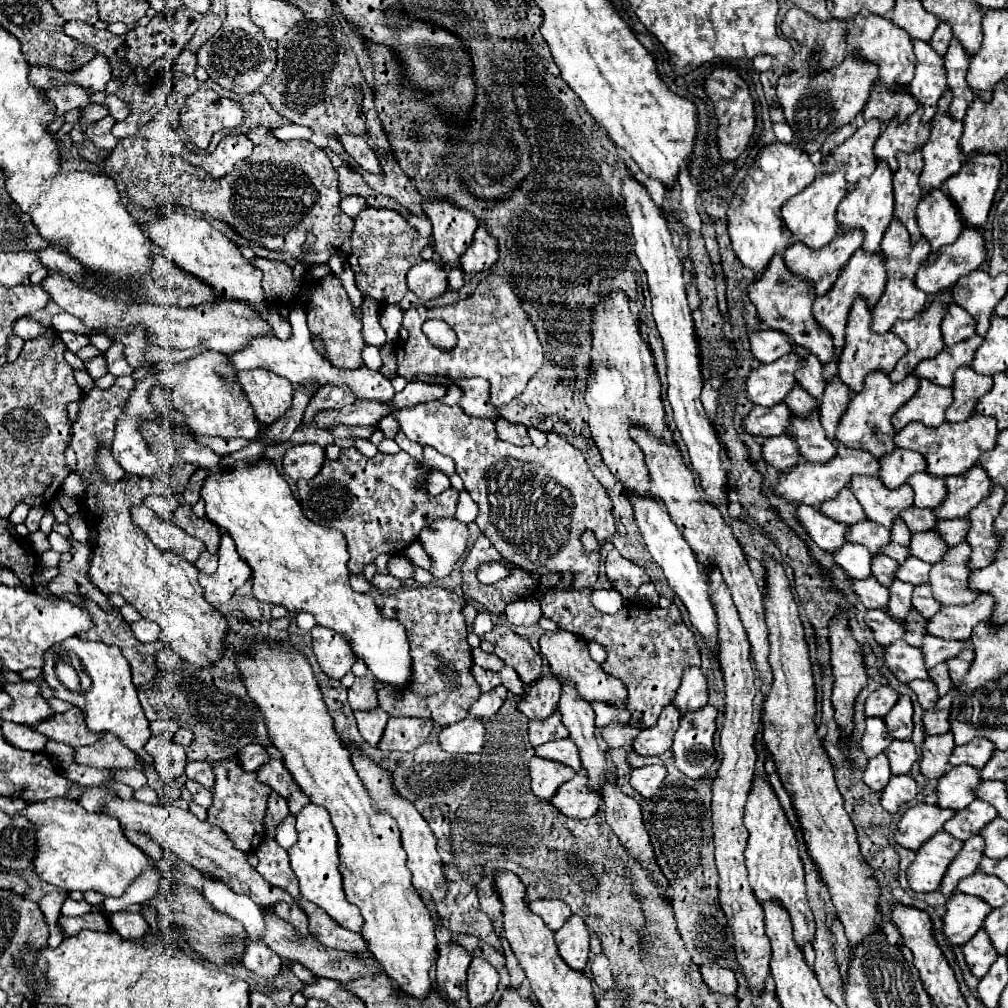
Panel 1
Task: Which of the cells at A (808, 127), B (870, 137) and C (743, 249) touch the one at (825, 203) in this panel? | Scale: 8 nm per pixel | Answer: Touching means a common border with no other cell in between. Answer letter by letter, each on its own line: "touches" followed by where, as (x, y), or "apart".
A: apart
B: touches (844, 175)
C: touches (790, 198)

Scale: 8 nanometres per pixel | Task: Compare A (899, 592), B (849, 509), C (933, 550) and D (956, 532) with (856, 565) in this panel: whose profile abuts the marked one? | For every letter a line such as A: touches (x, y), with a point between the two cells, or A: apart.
A: apart
B: apart
C: apart
D: apart

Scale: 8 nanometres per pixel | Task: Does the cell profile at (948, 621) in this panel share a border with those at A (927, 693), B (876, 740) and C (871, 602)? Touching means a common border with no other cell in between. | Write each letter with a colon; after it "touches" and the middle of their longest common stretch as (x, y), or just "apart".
A: apart
B: apart
C: apart

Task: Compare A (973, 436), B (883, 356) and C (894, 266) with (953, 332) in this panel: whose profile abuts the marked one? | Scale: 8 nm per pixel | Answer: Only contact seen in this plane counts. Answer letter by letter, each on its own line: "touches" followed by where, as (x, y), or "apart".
A: apart
B: apart
C: apart

